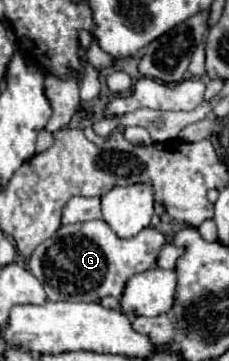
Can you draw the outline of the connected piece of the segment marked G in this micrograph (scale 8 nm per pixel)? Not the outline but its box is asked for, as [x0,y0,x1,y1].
[29,220,165,302]

